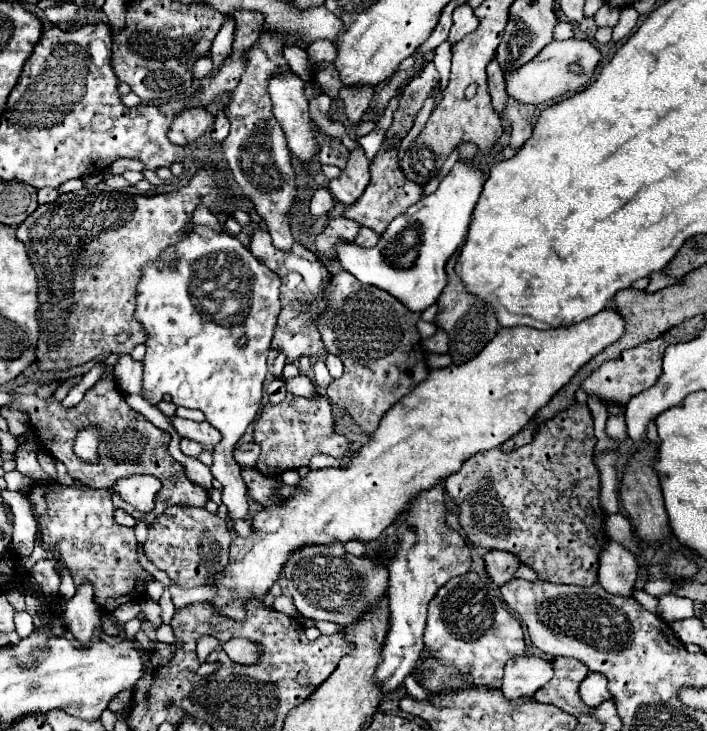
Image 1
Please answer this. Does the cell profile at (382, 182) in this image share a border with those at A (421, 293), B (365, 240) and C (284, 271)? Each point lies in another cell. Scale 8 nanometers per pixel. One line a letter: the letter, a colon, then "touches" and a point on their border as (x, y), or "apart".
A: touches (399, 215)
B: touches (371, 229)
C: apart

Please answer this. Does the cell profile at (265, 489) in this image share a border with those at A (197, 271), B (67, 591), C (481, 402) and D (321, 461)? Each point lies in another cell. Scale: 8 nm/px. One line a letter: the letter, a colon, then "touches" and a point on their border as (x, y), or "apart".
A: touches (244, 482)
B: apart
C: touches (274, 503)
D: apart

